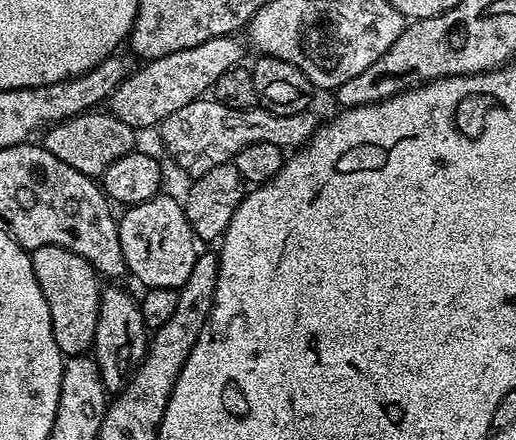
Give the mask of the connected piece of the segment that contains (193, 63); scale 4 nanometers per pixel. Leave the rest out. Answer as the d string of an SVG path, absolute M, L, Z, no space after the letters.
M239 35L210 38L192 49L178 50L177 53L148 60L140 70L134 70L123 79L112 93L107 102L108 112L135 130L158 126L177 109L210 92L222 73L244 62L247 45L241 38Z

